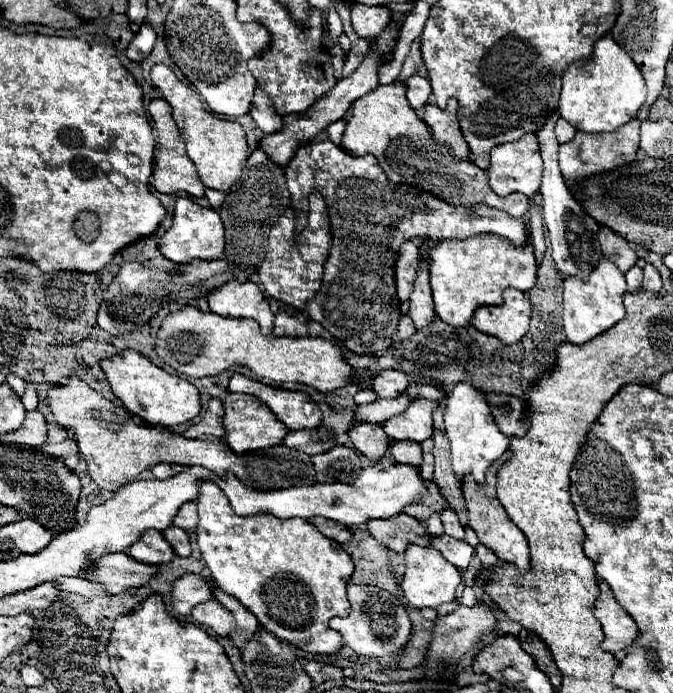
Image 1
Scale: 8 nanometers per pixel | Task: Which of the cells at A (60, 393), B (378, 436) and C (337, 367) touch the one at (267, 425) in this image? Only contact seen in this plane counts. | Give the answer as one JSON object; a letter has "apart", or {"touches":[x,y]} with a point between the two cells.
{"A":{"touches":[237,452]},"B":"apart","C":"apart"}

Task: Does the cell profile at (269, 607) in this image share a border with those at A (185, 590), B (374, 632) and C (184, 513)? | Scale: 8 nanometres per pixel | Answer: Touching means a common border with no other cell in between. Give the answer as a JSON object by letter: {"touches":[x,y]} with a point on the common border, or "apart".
{"A":{"touches":[213,582]},"B":{"touches":[341,615]},"C":{"touches":[197,515]}}

